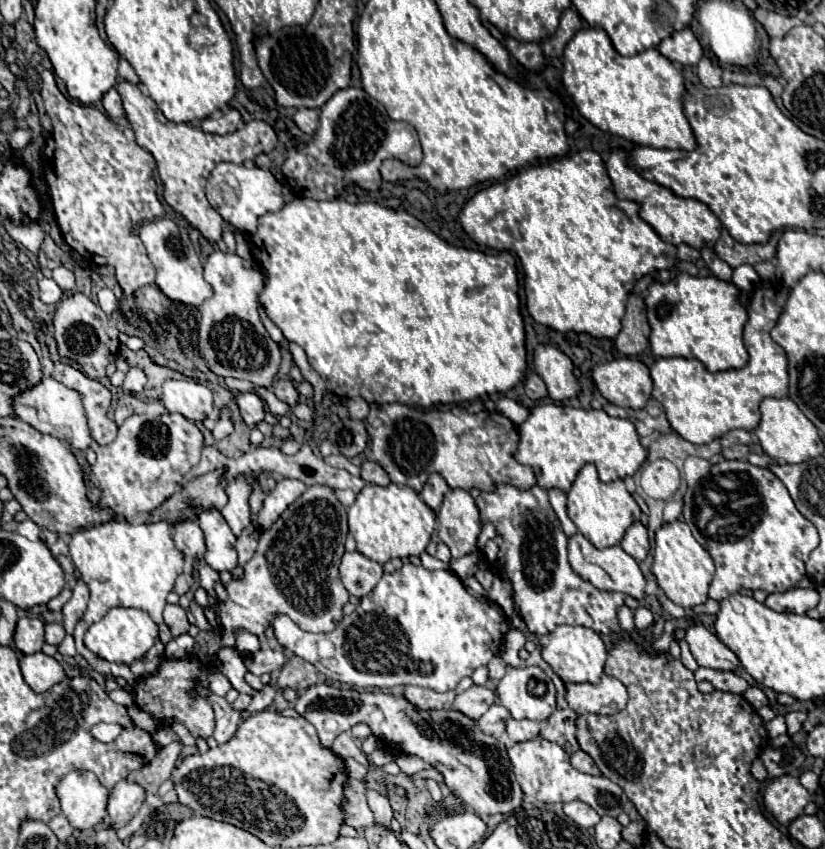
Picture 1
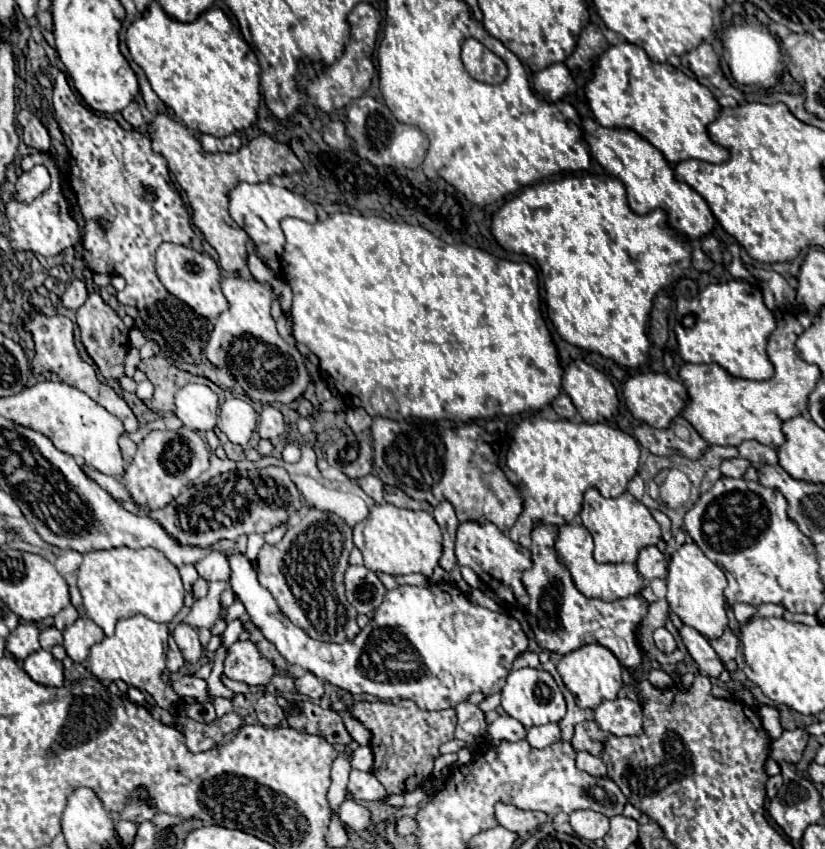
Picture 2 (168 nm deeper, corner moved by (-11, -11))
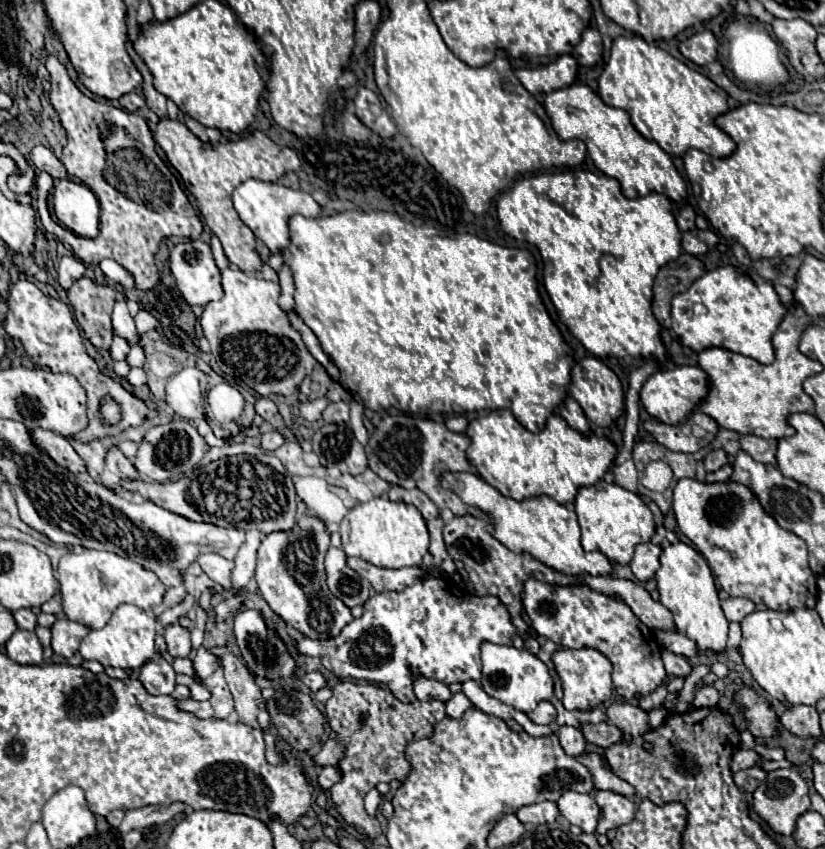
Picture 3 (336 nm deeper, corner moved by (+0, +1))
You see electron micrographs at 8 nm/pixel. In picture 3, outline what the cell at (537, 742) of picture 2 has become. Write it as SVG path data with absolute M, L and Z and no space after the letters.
M544 700L528 716L536 724L554 724L554 720L556 720L556 708L550 702Z

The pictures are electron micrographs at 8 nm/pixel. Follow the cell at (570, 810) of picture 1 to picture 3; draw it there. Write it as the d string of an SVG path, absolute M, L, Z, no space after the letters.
M564 792L558 800L558 808L562 812L562 816L582 828L582 832L594 832L596 830L596 822L598 822L598 816L600 816L600 808L594 800L592 794L580 794L580 792Z

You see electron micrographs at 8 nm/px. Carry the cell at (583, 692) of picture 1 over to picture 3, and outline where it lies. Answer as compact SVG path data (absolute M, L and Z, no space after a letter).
M636 702L610 704L606 708L606 716L608 716L608 722L612 722L624 734L630 734L630 736L642 736L650 730L648 714L642 708L638 708Z

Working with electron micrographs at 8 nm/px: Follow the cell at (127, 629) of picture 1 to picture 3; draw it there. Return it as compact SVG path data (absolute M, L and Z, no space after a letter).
M122 604L118 606L118 610L112 614L112 618L104 628L88 632L88 636L80 644L80 654L86 660L98 660L102 666L114 666L114 668L124 668L128 672L134 672L156 654L154 626L156 626L156 616L148 614L142 608Z

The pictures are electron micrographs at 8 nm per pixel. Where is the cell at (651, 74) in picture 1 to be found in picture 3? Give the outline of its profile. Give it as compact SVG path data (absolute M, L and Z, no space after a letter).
M640 36L614 40L610 60L598 80L598 96L608 106L626 110L634 128L672 158L684 156L690 148L698 148L714 158L728 158L736 150L736 142L714 124L720 114L730 110L728 94L724 90L720 94L720 90L710 78Z

